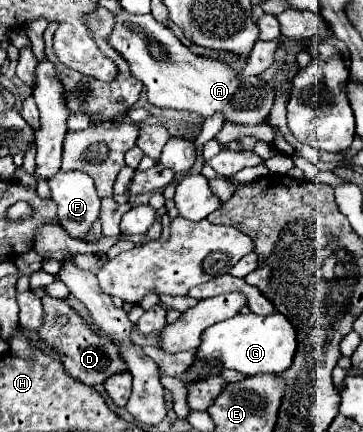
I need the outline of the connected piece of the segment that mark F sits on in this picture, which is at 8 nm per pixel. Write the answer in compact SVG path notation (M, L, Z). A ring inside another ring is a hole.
M57 172L49 188L57 204L57 220L67 236L91 242L89 228L99 218L101 208L93 178L85 172Z

